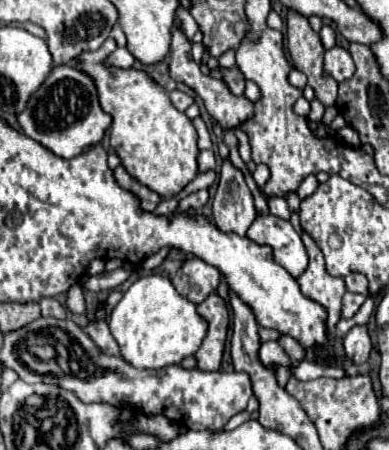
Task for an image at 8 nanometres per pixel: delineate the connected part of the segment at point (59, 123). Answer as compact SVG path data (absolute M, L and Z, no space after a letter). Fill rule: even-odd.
M54 66L52 74L44 80L44 86L32 94L26 110L18 116L18 122L26 136L48 148L60 158L72 158L98 144L110 126L112 118L106 114L98 100L96 82L74 66Z

